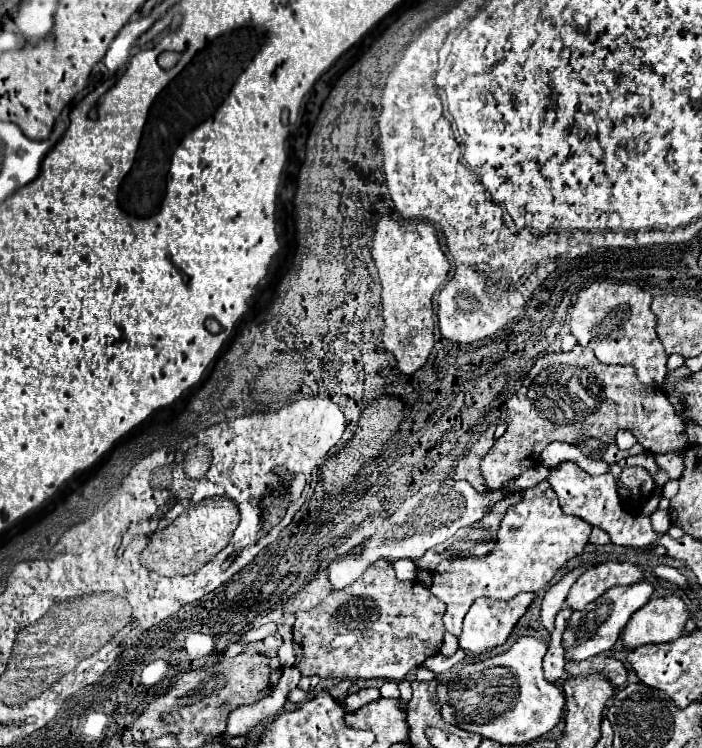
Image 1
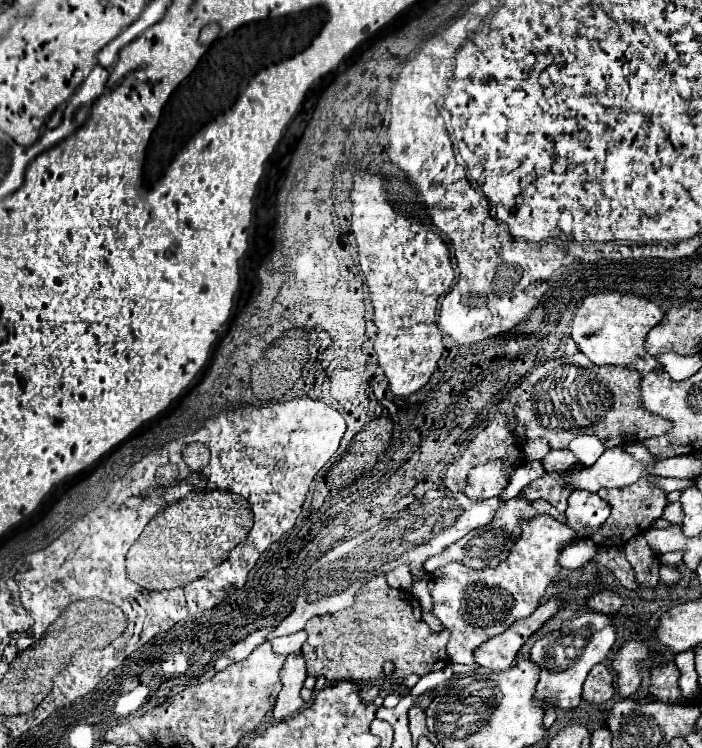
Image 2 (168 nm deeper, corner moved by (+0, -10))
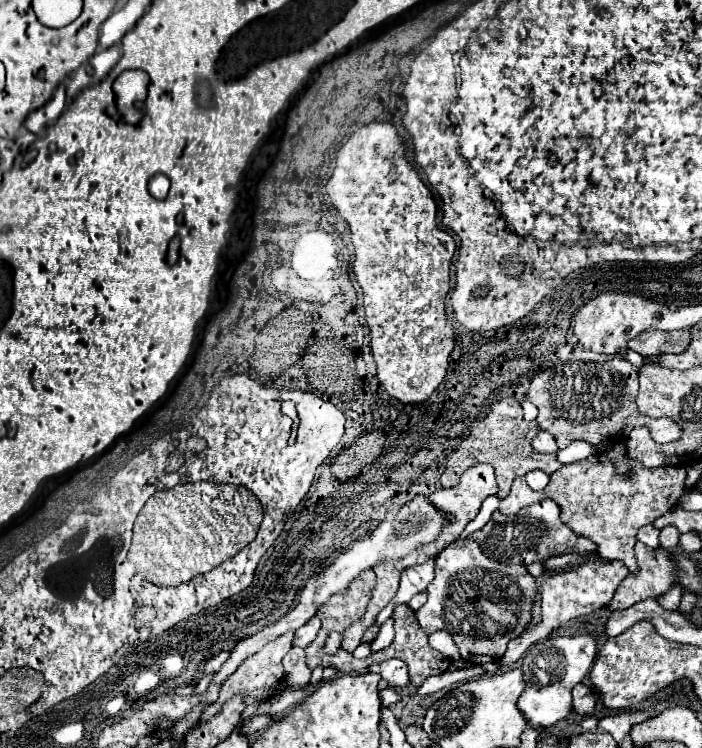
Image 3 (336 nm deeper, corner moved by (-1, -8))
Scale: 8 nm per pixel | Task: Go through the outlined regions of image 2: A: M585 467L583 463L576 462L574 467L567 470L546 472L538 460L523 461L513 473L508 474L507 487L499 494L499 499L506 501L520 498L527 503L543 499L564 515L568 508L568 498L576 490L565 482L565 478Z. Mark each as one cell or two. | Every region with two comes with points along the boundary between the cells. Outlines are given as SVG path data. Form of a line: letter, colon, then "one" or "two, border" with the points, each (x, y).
A: two, border (545, 470), (540, 476), (527, 483), (520, 490), (517, 495), (518, 497)

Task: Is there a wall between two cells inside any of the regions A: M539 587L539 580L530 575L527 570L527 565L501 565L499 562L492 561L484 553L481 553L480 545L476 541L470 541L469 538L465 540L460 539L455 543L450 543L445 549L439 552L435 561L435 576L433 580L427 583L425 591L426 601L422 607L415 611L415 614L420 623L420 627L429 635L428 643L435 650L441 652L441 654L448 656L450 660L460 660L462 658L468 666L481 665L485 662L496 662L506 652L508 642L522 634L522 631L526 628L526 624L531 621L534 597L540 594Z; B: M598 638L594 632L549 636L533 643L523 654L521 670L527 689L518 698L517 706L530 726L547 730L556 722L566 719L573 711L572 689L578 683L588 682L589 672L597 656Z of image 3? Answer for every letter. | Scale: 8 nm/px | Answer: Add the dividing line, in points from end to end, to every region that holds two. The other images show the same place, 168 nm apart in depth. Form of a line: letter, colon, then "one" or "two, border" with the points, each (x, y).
A: two, border (429, 635), (437, 629), (447, 631), (462, 657)
B: one

